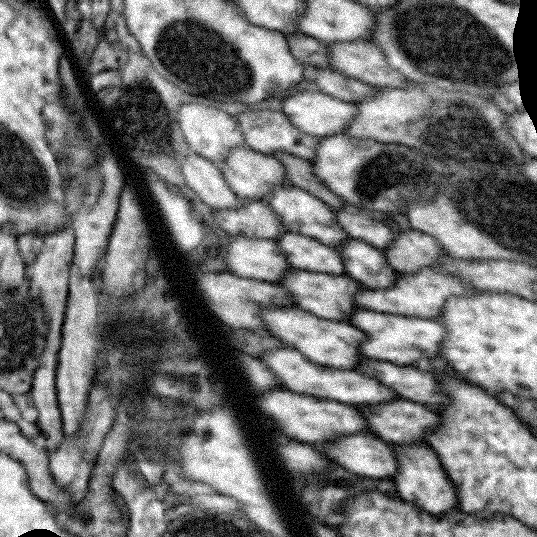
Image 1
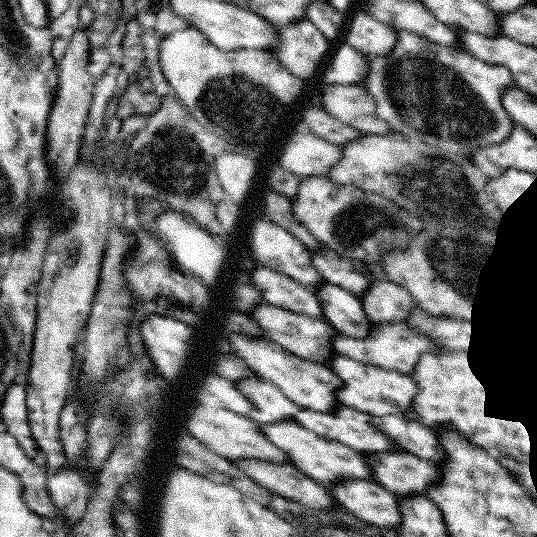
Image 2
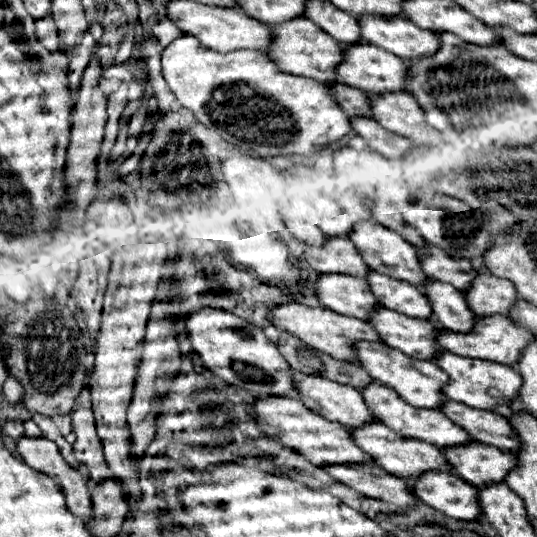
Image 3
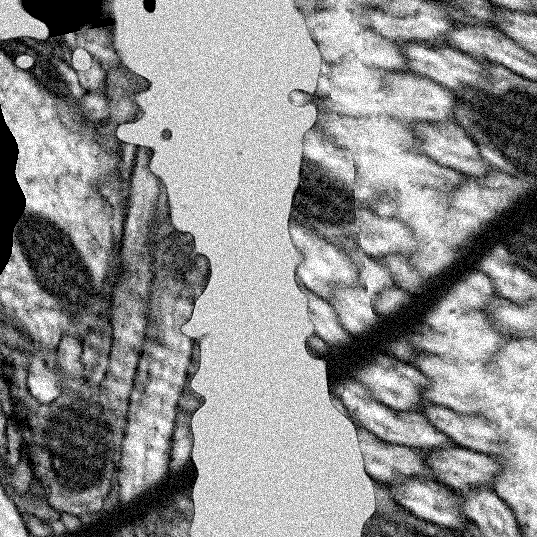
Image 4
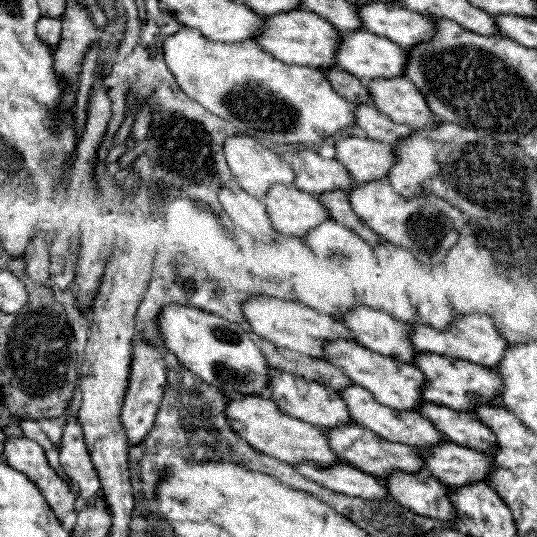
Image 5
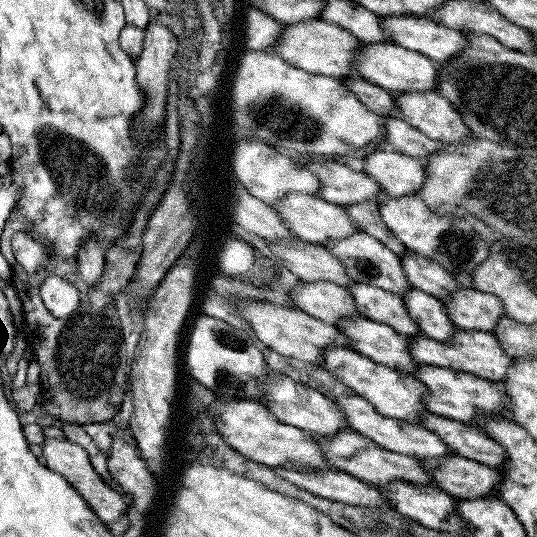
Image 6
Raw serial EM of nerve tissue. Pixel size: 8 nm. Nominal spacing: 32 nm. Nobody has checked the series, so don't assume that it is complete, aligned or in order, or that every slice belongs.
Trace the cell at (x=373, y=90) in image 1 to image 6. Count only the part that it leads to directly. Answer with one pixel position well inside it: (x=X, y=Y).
(x=409, y=142)

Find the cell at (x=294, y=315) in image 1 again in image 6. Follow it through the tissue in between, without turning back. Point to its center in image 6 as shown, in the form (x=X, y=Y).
(x=394, y=393)

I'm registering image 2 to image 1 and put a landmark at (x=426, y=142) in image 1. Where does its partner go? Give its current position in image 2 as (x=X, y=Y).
(x=408, y=196)

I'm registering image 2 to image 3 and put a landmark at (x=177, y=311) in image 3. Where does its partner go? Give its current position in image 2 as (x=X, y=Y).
(x=121, y=312)

